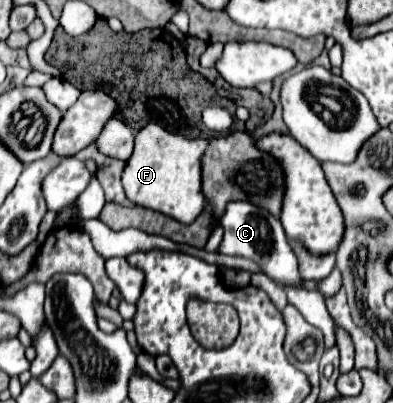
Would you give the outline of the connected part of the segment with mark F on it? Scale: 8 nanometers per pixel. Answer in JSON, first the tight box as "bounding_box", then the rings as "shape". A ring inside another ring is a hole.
{"bounding_box":[122,124,206,224],"shape":[[[146,124],[136,134],[134,152],[122,172],[122,186],[128,200],[136,206],[162,212],[184,224],[194,222],[206,204],[200,178],[200,158],[206,150],[206,144],[206,140],[188,140],[184,136],[166,132],[158,124]]]}

